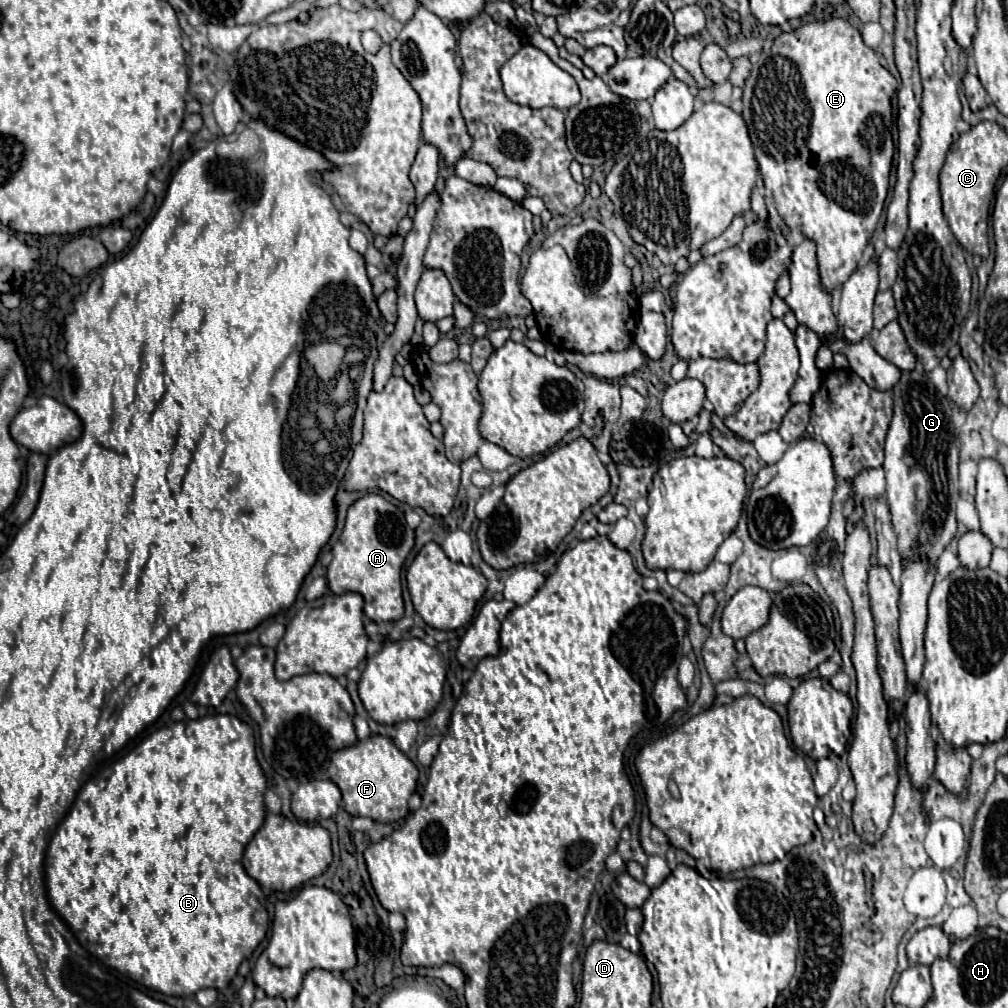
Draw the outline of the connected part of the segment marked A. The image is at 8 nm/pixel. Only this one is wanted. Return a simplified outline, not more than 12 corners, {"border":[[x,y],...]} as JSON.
{"border":[[382,495],[350,505],[328,587],[368,619],[404,615],[414,529]]}

